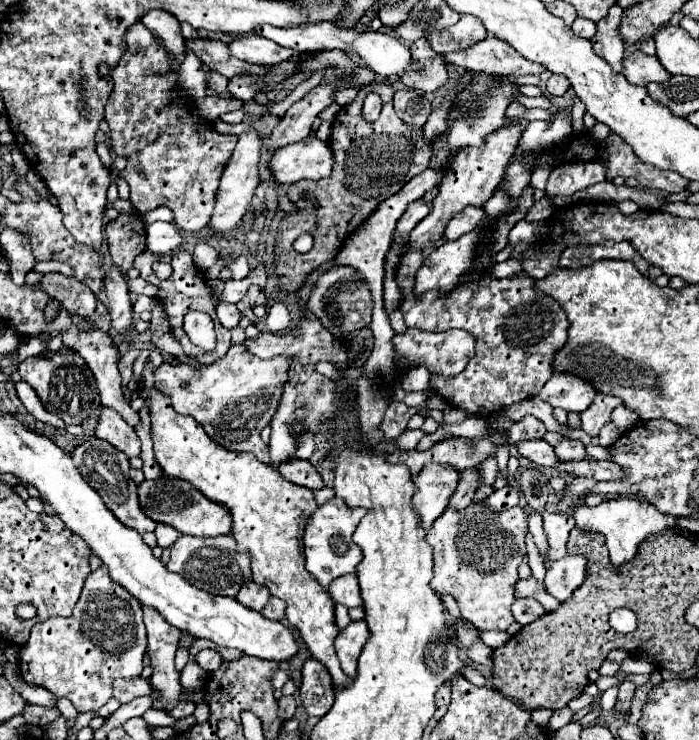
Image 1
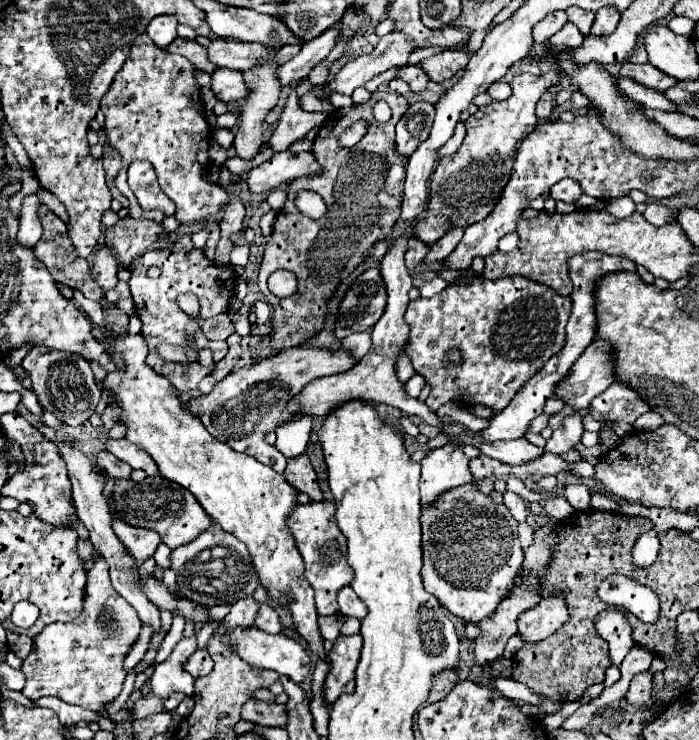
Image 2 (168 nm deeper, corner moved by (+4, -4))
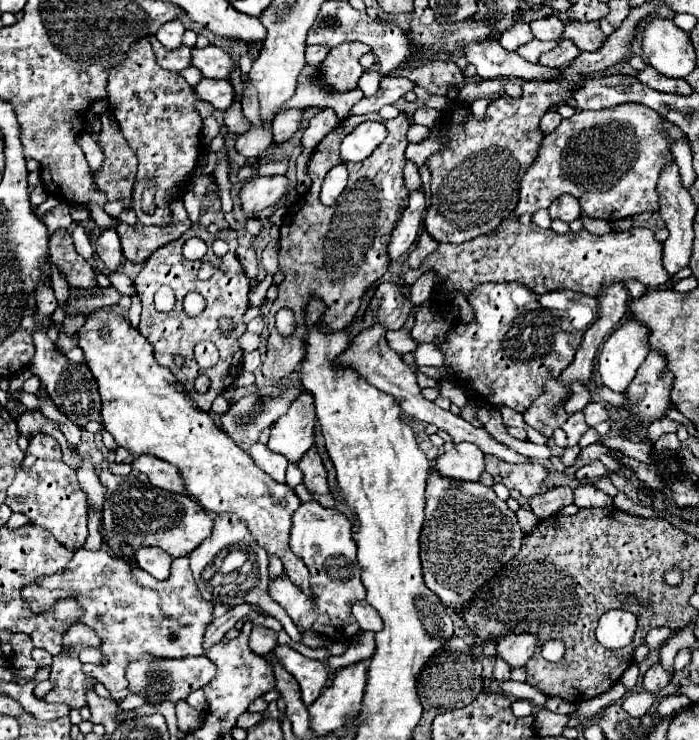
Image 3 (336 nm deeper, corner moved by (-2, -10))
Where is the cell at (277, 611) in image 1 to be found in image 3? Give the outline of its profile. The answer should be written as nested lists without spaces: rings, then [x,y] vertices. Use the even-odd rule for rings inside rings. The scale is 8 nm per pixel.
[[[253,626],[251,636],[249,636],[249,648],[253,654],[267,658],[267,654],[277,646],[277,632],[263,628],[263,626]]]

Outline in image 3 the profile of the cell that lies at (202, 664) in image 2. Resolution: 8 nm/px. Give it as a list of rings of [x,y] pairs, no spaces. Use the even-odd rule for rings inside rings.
[[[143,654],[139,660],[131,660],[127,670],[125,670],[125,678],[129,682],[129,686],[127,686],[129,692],[143,696],[151,704],[159,704],[163,700],[177,704],[179,700],[187,700],[187,696],[191,692],[209,684],[213,676],[215,676],[215,668],[213,668],[213,662],[207,656],[199,656],[199,658],[193,658],[193,656],[153,658],[149,654]]]

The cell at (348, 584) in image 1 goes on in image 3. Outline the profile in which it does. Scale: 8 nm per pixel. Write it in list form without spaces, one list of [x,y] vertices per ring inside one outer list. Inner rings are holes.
[[[363,600],[363,602],[357,602],[357,604],[353,606],[353,616],[357,618],[361,630],[379,632],[379,630],[383,628],[383,620],[381,620],[379,612],[377,612],[371,604],[367,604],[365,600]]]

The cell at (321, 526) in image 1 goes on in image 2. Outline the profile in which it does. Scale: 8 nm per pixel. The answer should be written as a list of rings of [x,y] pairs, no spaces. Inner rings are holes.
[[[321,500],[321,502],[311,502],[305,506],[301,504],[293,510],[293,514],[289,516],[287,522],[295,536],[297,548],[305,560],[305,580],[315,590],[317,612],[321,616],[337,614],[339,606],[337,606],[335,596],[341,590],[341,586],[351,584],[353,570],[347,564],[347,540],[335,522],[335,502]]]

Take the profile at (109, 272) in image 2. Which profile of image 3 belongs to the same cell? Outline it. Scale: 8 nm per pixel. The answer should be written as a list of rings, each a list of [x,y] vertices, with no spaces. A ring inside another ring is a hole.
[[[105,228],[101,230],[97,242],[95,242],[95,252],[99,254],[99,258],[107,264],[109,270],[117,270],[121,266],[123,260],[123,252],[121,252],[121,244],[119,244],[119,236],[115,232],[115,228]]]

